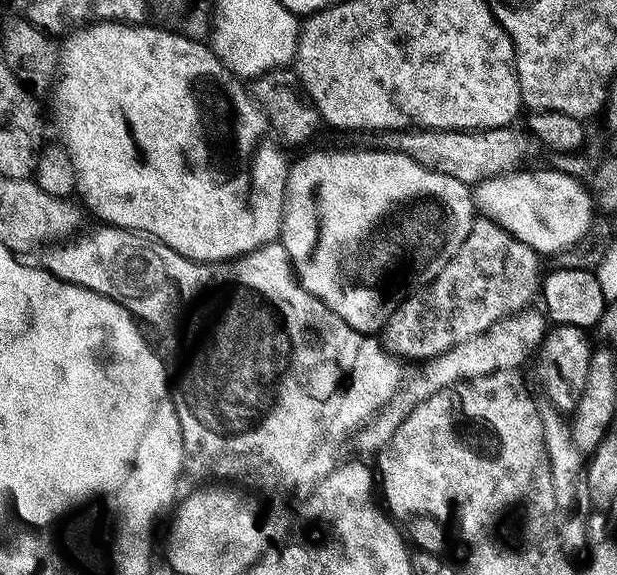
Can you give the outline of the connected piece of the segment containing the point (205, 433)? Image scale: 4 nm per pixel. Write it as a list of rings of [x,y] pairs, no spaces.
[[[99,224],[96,230],[82,234],[74,240],[63,240],[52,245],[51,259],[45,262],[45,269],[61,280],[84,286],[101,296],[109,296],[113,301],[120,302],[140,323],[155,326],[164,339],[171,338],[171,347],[168,348],[167,354],[165,353],[165,358],[169,363],[170,377],[173,379],[175,411],[181,424],[185,470],[188,475],[203,478],[199,480],[214,480],[219,484],[230,484],[254,492],[272,511],[275,509],[279,514],[285,513],[290,506],[302,507],[308,496],[340,465],[343,449],[347,444],[349,446],[358,430],[373,419],[383,406],[389,404],[405,382],[404,363],[394,354],[390,354],[378,337],[354,330],[352,326],[345,324],[345,320],[341,320],[337,312],[325,308],[325,304],[321,304],[317,296],[313,296],[299,283],[295,269],[291,267],[289,252],[285,252],[282,241],[265,244],[253,252],[242,254],[239,258],[232,258],[230,262],[198,262],[173,252],[173,248],[169,248],[164,242],[140,234],[138,230]]]

